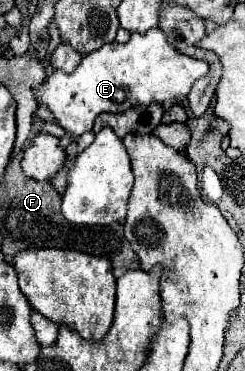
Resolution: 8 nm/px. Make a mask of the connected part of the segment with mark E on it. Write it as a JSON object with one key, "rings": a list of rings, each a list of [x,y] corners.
{"rings":[[[151,29],[147,33],[133,33],[127,43],[111,43],[103,45],[103,49],[97,49],[83,57],[83,61],[77,65],[73,73],[63,73],[55,69],[41,85],[33,89],[35,101],[43,107],[47,107],[53,113],[53,121],[65,129],[65,133],[77,141],[85,131],[91,131],[93,121],[97,115],[105,113],[123,113],[131,107],[139,105],[151,105],[151,103],[165,103],[167,99],[179,99],[183,101],[191,89],[191,85],[201,79],[209,71],[209,63],[197,61],[193,57],[181,55],[165,37],[161,29]]]}

